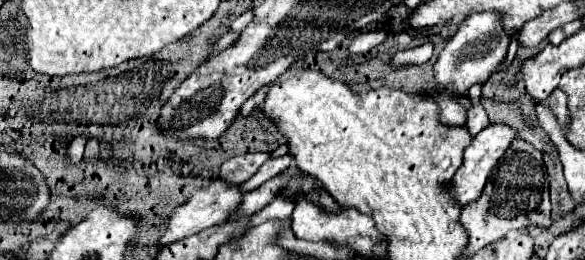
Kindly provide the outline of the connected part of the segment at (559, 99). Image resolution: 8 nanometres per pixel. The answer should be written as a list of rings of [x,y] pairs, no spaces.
[[[557,88],[557,90],[549,96],[547,106],[549,106],[551,112],[555,114],[555,118],[557,118],[559,126],[561,126],[563,134],[567,136],[567,132],[569,132],[569,108],[567,108],[567,96]]]

